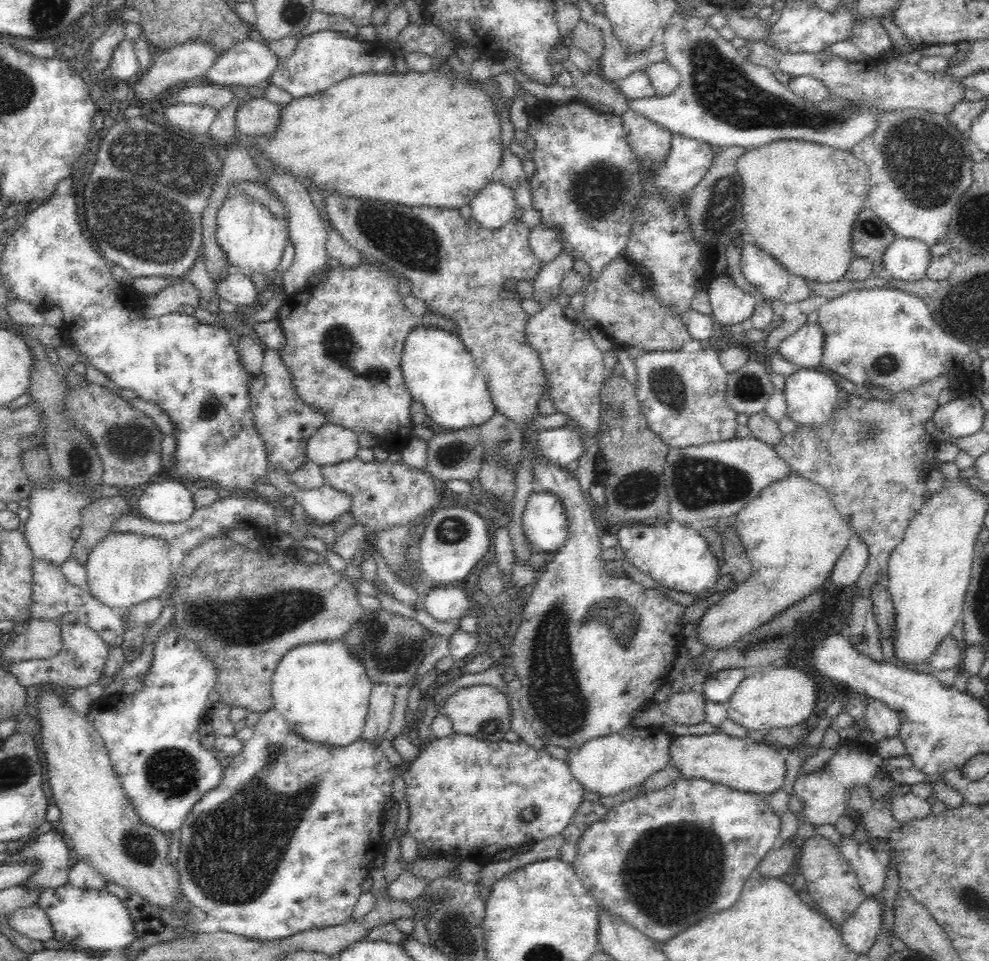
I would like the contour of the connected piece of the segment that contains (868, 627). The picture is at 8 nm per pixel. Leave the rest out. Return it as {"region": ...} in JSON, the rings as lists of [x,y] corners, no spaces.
{"region":[[[942,374],[930,379],[924,384],[914,387],[912,392],[893,396],[892,402],[880,400],[864,400],[860,396],[848,398],[848,408],[840,408],[833,414],[829,425],[821,429],[800,427],[788,434],[776,446],[774,451],[794,473],[819,484],[834,500],[835,507],[846,518],[850,528],[868,546],[868,560],[856,584],[862,588],[862,596],[853,600],[852,626],[850,626],[850,640],[854,648],[870,657],[874,662],[885,662],[880,649],[880,627],[877,623],[870,599],[870,588],[874,582],[888,585],[886,576],[889,558],[897,544],[902,543],[904,533],[910,521],[919,513],[925,503],[924,492],[926,478],[935,461],[937,441],[924,431],[924,422],[932,418],[932,414],[939,408],[938,398],[945,388],[951,388],[949,374]]]}

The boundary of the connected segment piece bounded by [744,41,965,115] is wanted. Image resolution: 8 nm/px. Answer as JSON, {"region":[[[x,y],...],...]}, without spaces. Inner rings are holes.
{"region":[[[764,41],[750,44],[748,54],[744,57],[754,66],[764,66],[774,72],[783,72],[793,76],[808,75],[821,80],[830,94],[849,100],[852,104],[860,106],[873,106],[880,110],[904,110],[915,108],[928,113],[946,115],[954,104],[962,101],[964,89],[956,77],[948,77],[940,72],[924,72],[917,64],[910,64],[901,60],[901,55],[892,62],[880,62],[865,70],[856,63],[850,63],[842,58],[832,55],[828,48],[817,54],[813,53],[784,53],[776,50]],[[756,52],[756,56],[754,56]]]}

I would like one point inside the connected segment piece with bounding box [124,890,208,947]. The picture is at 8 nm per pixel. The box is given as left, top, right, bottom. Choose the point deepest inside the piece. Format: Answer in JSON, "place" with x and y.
{"place":[154,924]}

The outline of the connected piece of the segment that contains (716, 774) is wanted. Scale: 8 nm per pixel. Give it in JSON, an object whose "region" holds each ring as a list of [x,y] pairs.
{"region":[[[718,730],[704,736],[674,736],[668,752],[668,766],[679,771],[679,779],[700,778],[739,791],[765,796],[784,785],[787,766],[778,751],[777,747],[754,744],[752,740],[734,738],[723,730]]]}

